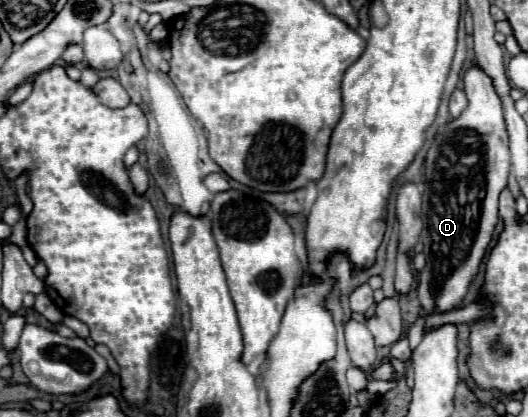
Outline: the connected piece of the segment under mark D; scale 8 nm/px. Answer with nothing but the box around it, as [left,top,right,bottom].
[417,64,511,316]

